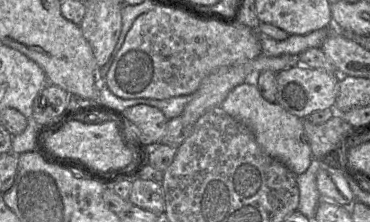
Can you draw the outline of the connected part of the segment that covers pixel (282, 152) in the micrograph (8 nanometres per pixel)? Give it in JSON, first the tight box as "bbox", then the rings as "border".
{"bbox":[221,78,312,175],"border":[[[254,78],[231,90],[221,107],[231,117],[251,129],[264,153],[281,161],[295,175],[300,175],[308,169],[312,161],[312,151],[304,131],[303,119],[288,112],[279,104],[264,99],[254,83]]]}

